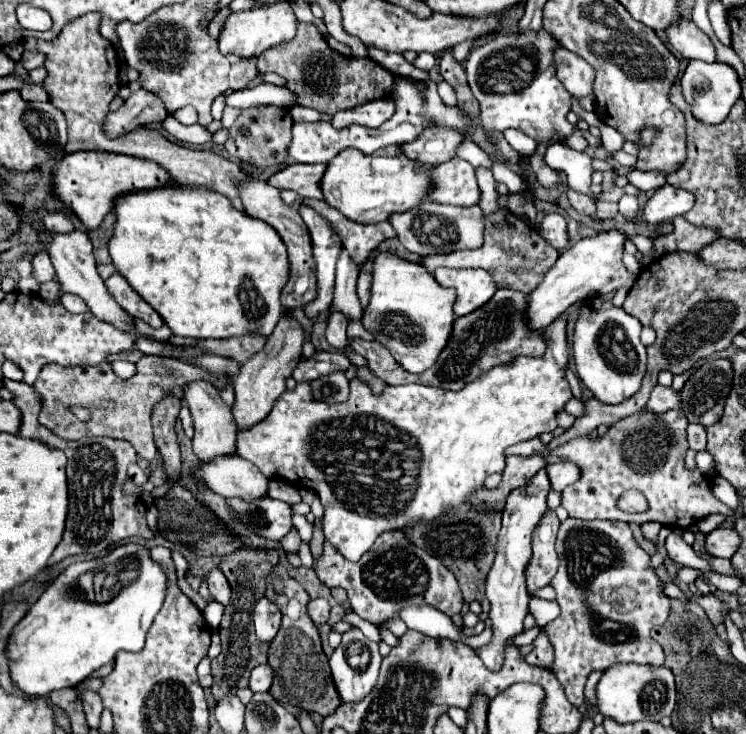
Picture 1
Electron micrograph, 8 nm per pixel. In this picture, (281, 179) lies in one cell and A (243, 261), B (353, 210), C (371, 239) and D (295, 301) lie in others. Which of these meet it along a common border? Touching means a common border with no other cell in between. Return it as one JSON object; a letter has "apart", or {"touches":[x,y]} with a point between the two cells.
{"A":"apart","B":{"touches":[321,180]},"C":{"touches":[312,198]},"D":{"touches":[273,185]}}

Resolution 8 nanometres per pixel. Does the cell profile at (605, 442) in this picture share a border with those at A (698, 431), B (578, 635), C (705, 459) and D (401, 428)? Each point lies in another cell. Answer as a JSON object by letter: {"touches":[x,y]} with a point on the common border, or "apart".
{"A":{"touches":[686,436]},"B":{"touches":[599,519]},"C":{"touches":[703,473]},"D":{"touches":[518,442]}}

